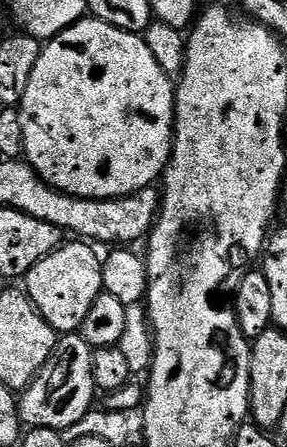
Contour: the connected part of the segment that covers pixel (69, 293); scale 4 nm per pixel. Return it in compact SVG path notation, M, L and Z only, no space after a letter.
M78 239L71 242L71 245L69 243L60 245L54 253L40 259L40 263L32 266L24 278L26 296L38 310L39 316L46 320L59 335L81 330L84 315L92 311L92 303L96 303L96 299L104 291L102 288L103 258L94 254L95 246Z

